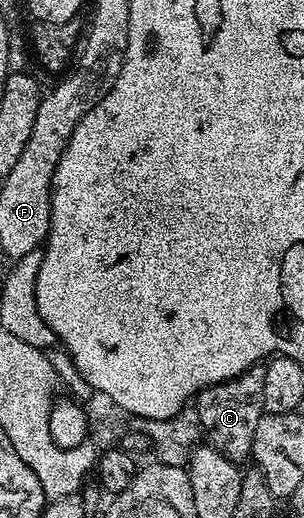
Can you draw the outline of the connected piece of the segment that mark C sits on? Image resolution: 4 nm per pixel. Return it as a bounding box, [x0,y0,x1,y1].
[194,366,266,462]

